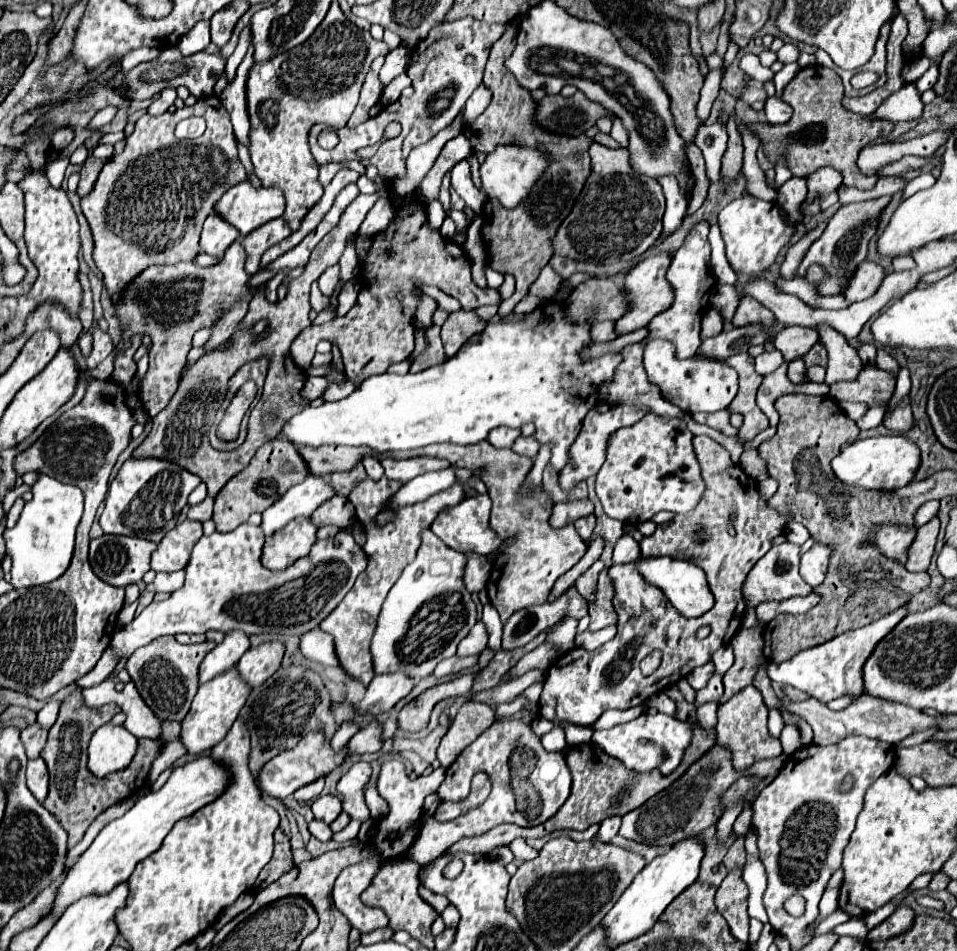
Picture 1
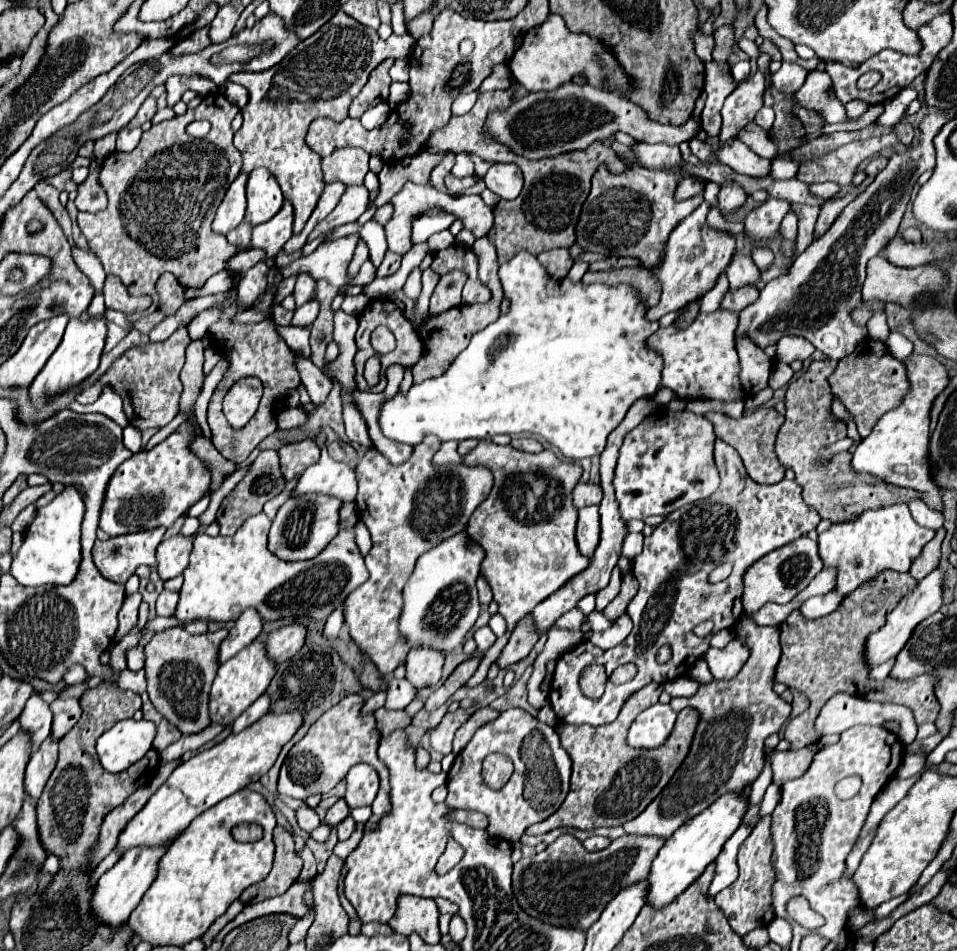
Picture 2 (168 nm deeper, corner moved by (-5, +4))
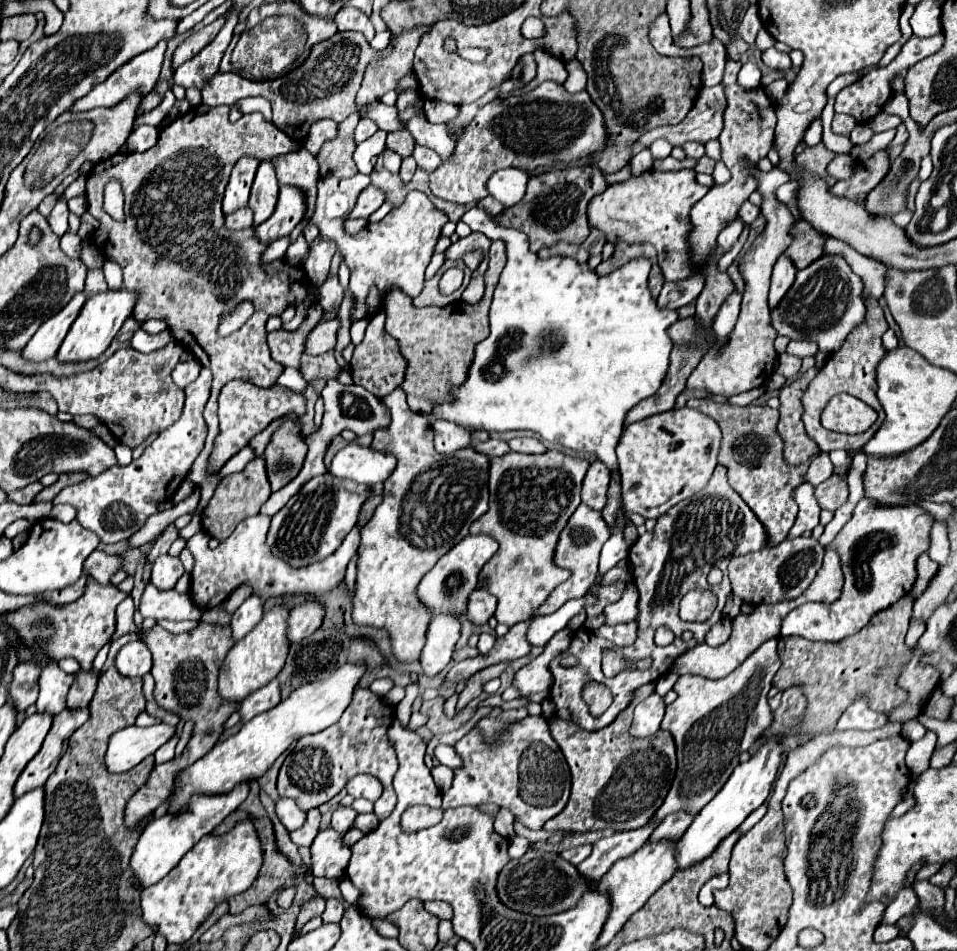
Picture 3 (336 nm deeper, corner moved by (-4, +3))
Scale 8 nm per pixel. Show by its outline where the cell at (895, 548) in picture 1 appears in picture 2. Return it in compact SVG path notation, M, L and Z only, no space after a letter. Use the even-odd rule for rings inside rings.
M890 504L878 510L864 510L858 518L832 524L826 532L818 538L818 550L820 558L824 560L824 566L836 566L838 568L838 584L836 588L826 596L814 596L808 598L800 606L800 614L806 620L816 620L822 616L832 614L840 602L858 586L868 584L876 580L884 570L894 572L908 572L910 564L922 548L934 538L934 530L928 530L914 522L910 516L908 504Z

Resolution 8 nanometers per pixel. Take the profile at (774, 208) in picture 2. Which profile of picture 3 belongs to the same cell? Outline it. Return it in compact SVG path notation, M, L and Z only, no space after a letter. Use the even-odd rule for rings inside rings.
M749 201L747 203L743 203L743 207L741 207L741 211L739 211L739 217L747 223L747 225L751 225L757 217L759 217L759 207L755 207L755 205L751 205Z

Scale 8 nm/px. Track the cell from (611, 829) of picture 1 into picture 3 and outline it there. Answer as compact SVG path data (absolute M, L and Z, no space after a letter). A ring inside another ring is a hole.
M579 845L579 847L573 847L573 849L567 849L561 853L569 863L573 865L579 865L583 859L587 859L587 855L591 855L591 845Z

